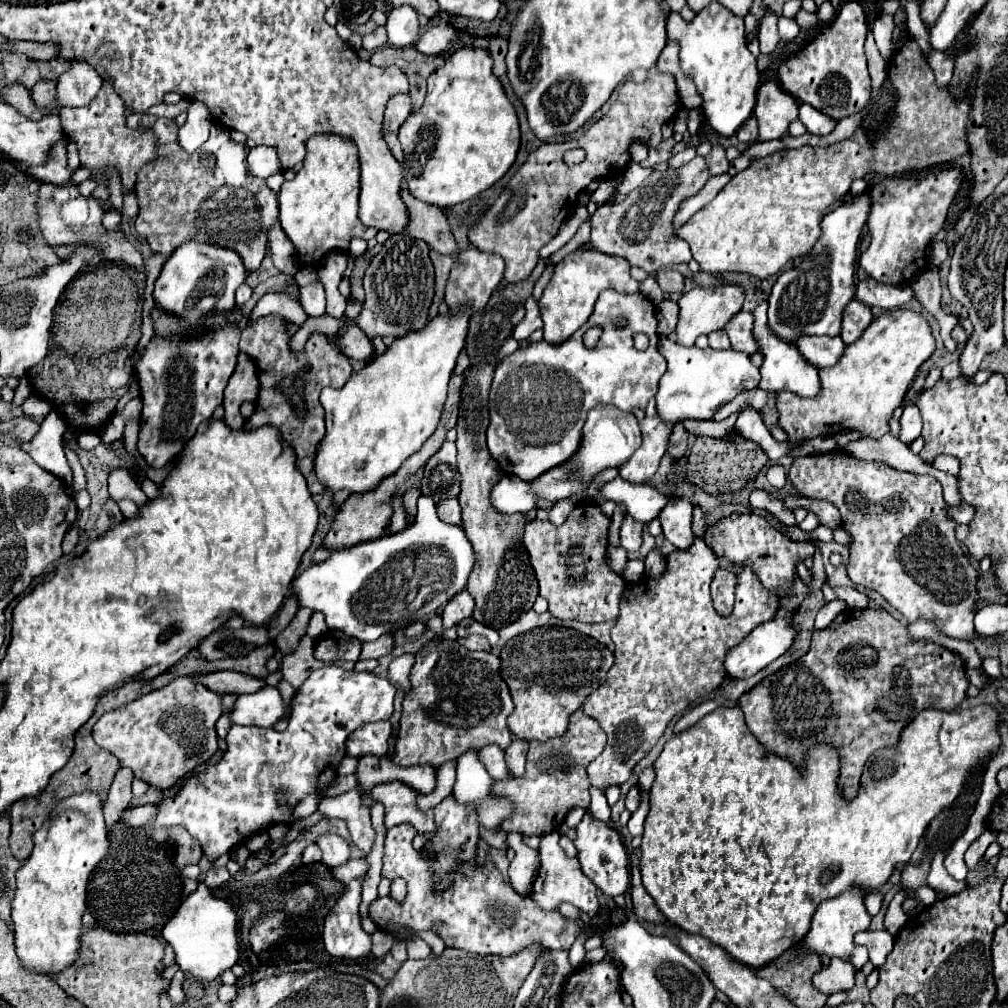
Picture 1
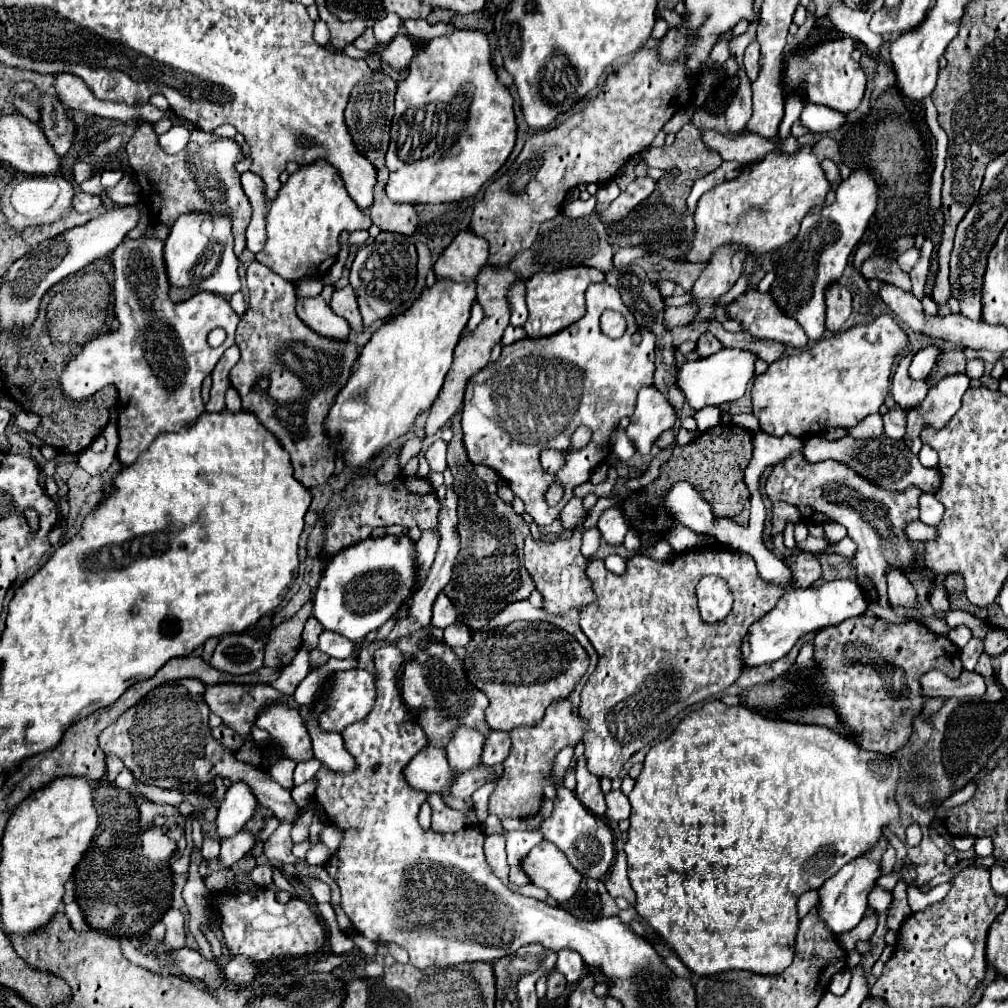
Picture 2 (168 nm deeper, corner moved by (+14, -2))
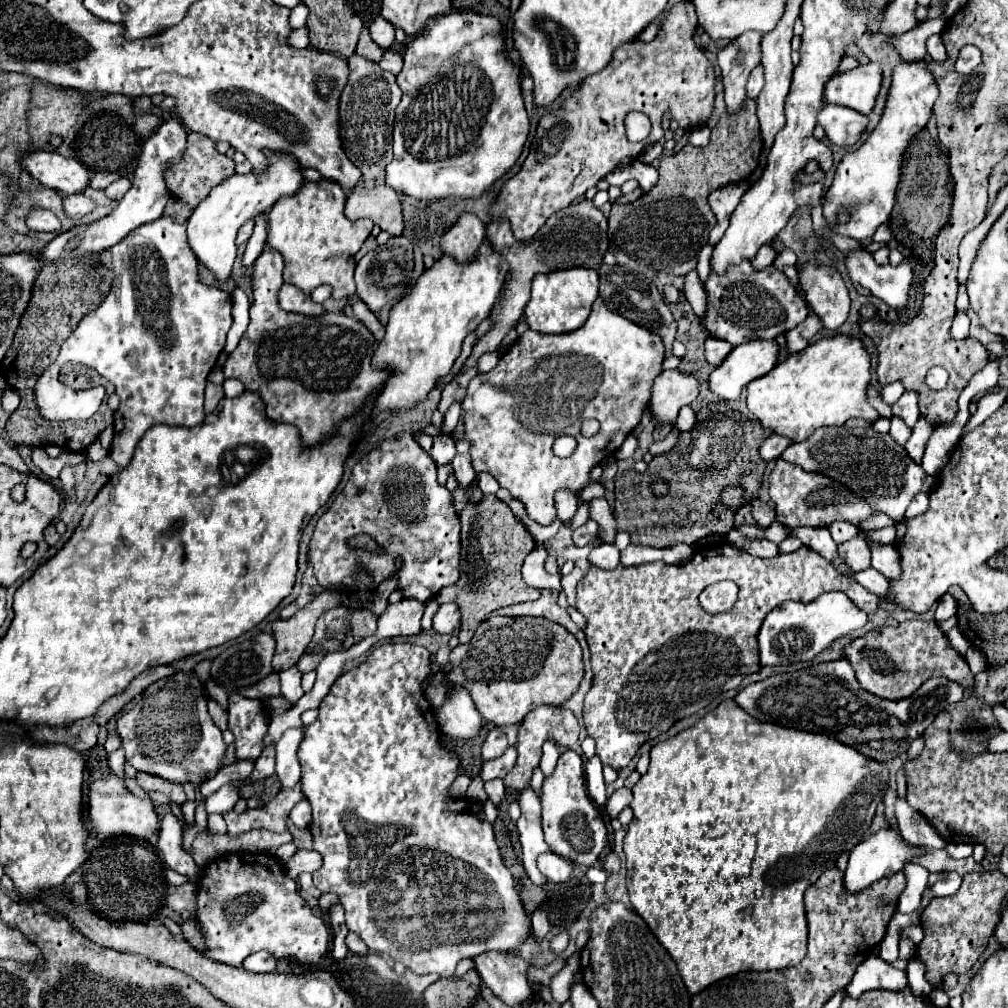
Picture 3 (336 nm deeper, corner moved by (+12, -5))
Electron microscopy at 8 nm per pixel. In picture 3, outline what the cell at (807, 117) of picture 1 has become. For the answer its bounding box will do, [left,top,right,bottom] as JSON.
[818,105,868,147]

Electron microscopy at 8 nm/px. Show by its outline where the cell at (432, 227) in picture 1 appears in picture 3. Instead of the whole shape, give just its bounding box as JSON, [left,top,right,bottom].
[338,55,404,235]

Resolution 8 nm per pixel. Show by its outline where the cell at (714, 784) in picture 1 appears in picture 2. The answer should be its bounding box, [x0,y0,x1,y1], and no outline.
[624,700,900,976]

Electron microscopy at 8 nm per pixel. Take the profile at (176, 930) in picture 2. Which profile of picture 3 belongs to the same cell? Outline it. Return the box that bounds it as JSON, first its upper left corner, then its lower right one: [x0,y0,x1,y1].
[168,885,196,919]

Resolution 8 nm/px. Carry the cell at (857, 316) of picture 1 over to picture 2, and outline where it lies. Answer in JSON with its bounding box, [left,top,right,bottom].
[826,284,852,334]

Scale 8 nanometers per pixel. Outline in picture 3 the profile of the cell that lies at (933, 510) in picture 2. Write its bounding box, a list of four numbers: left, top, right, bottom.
[906,493,928,517]

